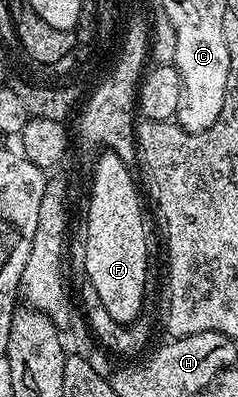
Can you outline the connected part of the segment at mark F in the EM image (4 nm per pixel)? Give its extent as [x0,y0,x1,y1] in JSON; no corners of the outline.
[84,149,149,323]

